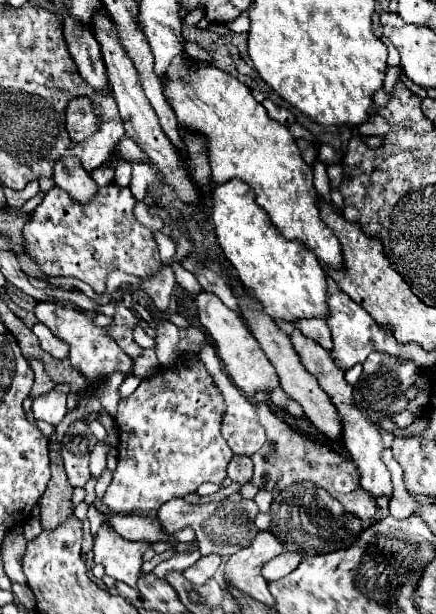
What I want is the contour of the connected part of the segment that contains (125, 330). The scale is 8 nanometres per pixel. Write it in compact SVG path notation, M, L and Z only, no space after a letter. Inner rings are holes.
M121 300L117 304L113 322L109 326L105 326L107 334L117 342L117 346L127 352L131 358L139 358L143 354L143 348L133 340L133 328L139 324L137 314L125 306L125 302Z

